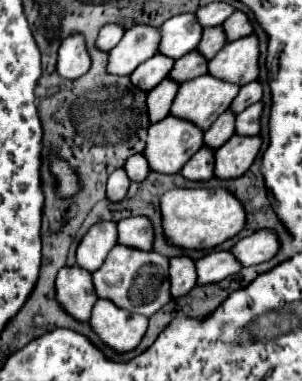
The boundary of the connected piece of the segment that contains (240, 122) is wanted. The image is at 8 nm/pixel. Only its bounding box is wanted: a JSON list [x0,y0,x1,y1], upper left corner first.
[235,102,263,136]

